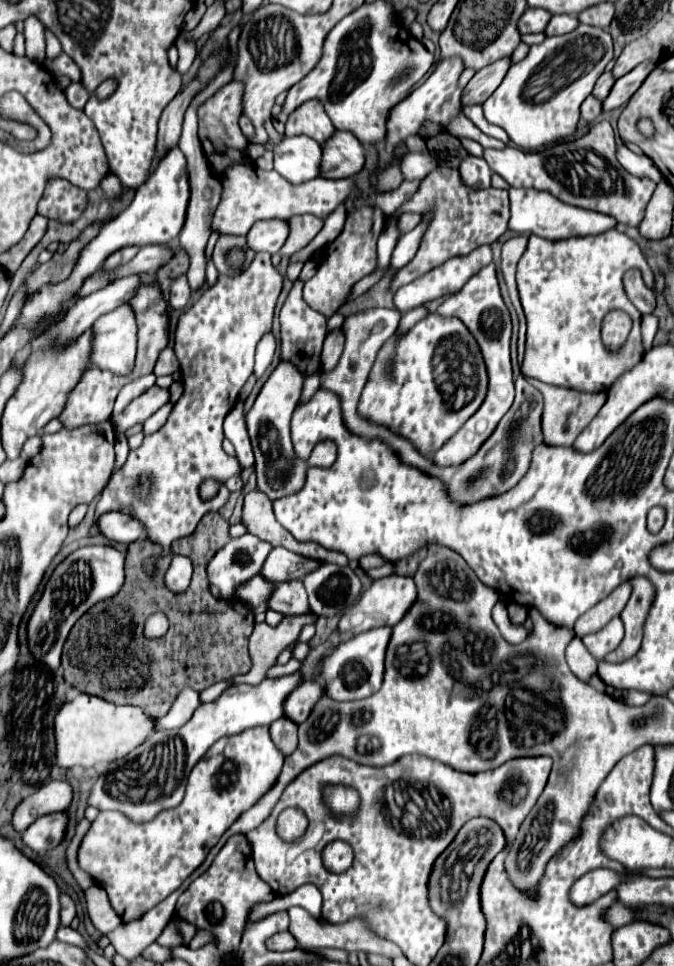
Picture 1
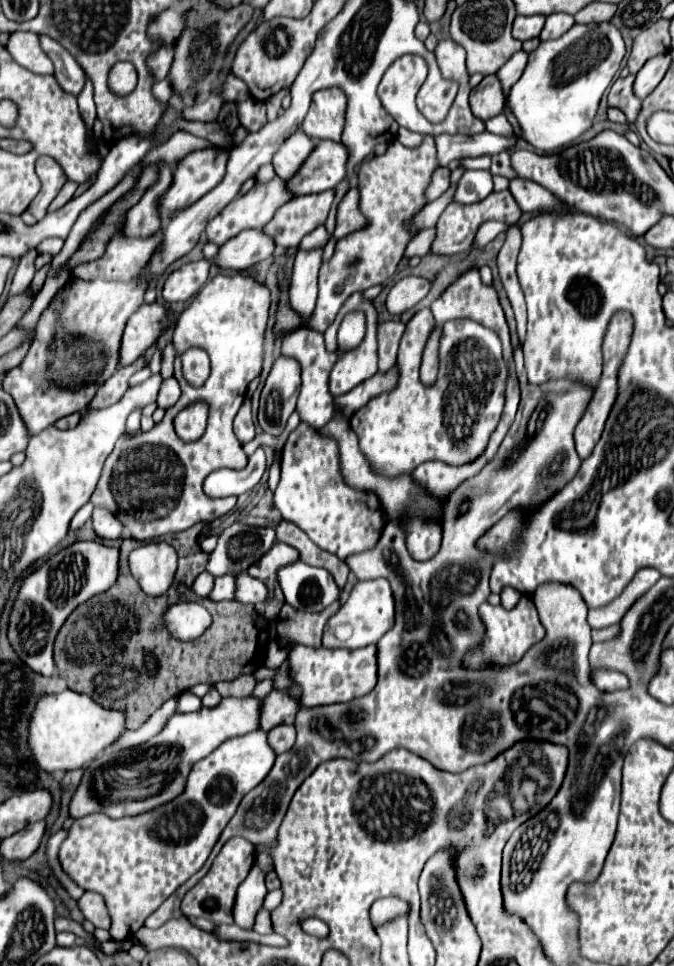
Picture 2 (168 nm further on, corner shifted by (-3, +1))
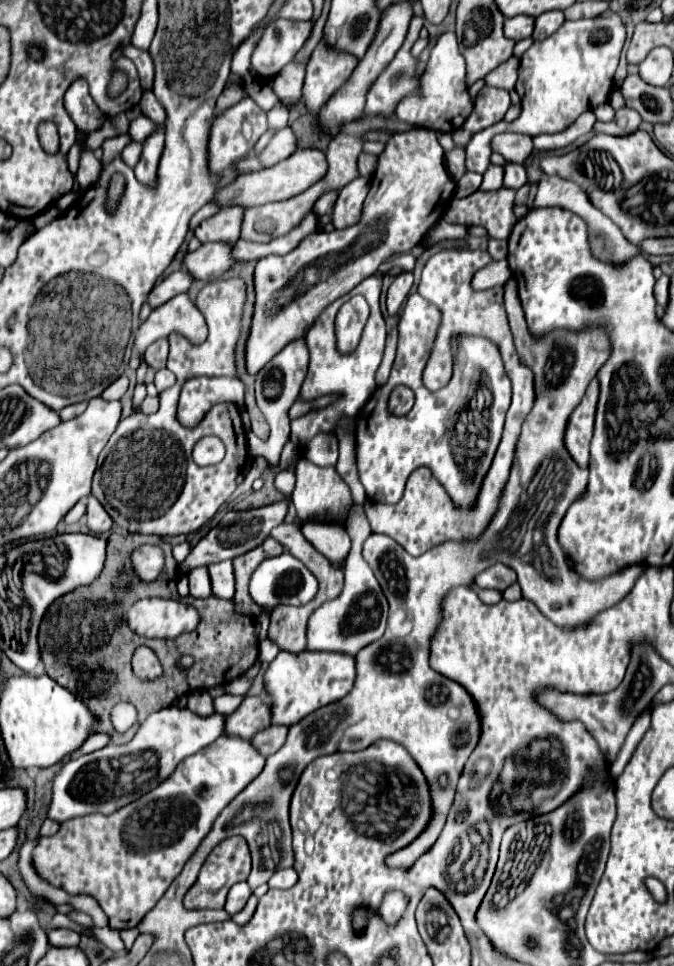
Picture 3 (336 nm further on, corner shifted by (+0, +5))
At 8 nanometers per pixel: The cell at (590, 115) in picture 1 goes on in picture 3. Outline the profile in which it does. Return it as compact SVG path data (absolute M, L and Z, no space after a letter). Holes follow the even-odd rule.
M619 108L615 120L607 124L607 134L629 134L635 132L641 122L641 116L633 108Z

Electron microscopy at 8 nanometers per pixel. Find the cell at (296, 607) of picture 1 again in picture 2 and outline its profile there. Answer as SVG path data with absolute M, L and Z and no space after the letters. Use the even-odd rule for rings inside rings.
M240 572L234 576L236 578L236 594L234 600L240 604L256 604L262 602L264 596L268 594L268 590L264 588L264 584L252 576L248 576L246 572Z

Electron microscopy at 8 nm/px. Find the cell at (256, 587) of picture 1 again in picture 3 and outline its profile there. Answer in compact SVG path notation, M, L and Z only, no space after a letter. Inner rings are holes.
M195 568L195 570L189 572L189 594L193 598L209 598L209 596L213 596L207 568Z

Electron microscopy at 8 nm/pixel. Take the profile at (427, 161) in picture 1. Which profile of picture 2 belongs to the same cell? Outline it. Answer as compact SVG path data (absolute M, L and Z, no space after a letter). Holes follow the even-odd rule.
M488 130L464 136L464 134L440 134L436 136L436 148L438 148L438 160L440 166L448 166L450 160L458 158L474 158L474 156L494 156L500 152L508 152L516 148L518 136L498 136Z

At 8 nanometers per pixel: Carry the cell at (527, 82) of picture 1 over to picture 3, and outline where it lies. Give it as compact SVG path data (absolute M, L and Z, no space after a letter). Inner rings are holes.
M607 10L603 16L589 20L565 22L555 34L545 40L535 40L521 56L517 94L521 98L521 114L513 122L495 124L495 132L521 132L529 136L557 134L567 130L579 114L599 104L609 102L613 90L613 74L619 64L625 42L625 26L621 18Z

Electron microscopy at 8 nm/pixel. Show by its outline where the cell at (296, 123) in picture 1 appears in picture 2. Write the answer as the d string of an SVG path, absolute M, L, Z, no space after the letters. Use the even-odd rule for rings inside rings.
M324 88L312 96L312 106L302 122L302 130L312 140L340 142L344 130L348 98L340 88Z

